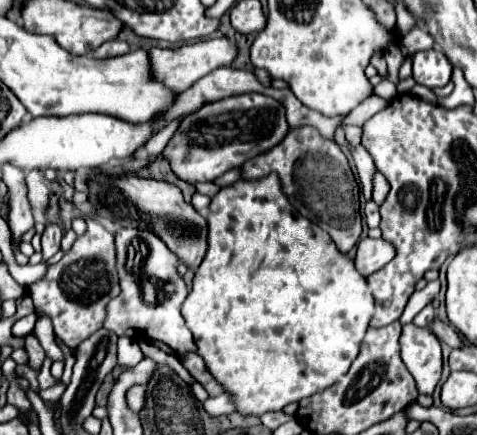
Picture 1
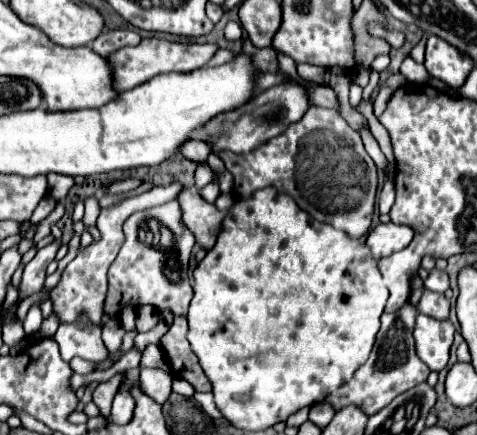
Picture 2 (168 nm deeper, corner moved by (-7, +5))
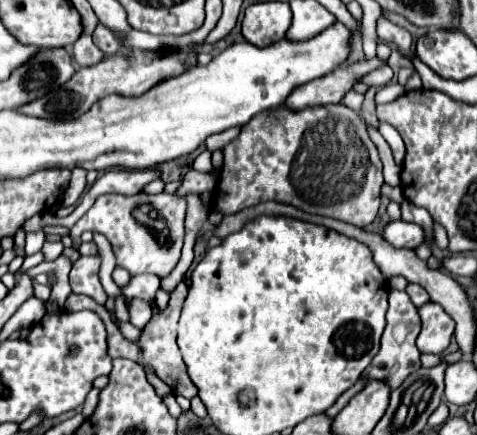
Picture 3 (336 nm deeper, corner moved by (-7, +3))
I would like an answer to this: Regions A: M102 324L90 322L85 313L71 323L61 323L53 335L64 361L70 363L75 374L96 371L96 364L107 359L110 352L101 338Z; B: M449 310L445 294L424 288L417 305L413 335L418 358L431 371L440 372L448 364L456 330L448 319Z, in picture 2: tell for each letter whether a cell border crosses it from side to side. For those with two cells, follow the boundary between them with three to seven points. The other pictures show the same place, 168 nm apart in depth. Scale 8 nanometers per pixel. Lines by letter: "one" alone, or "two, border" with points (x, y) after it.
A: two, border (70, 362), (74, 357), (78, 356), (90, 359), (96, 363)
B: two, border (417, 313), (423, 313), (433, 318), (447, 319)

